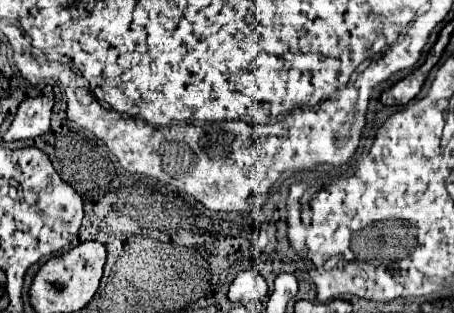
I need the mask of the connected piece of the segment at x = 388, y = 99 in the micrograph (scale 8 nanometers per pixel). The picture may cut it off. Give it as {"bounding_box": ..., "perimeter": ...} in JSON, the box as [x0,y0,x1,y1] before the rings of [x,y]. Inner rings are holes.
{"bounding_box":[381,53,437,105],"perimeter":[[[429,53],[427,61],[415,69],[411,75],[407,75],[405,79],[401,79],[399,83],[395,83],[391,89],[387,89],[383,95],[381,95],[381,103],[383,105],[405,105],[409,103],[411,99],[415,99],[431,71],[431,67],[437,63],[437,57],[433,53]]]}

